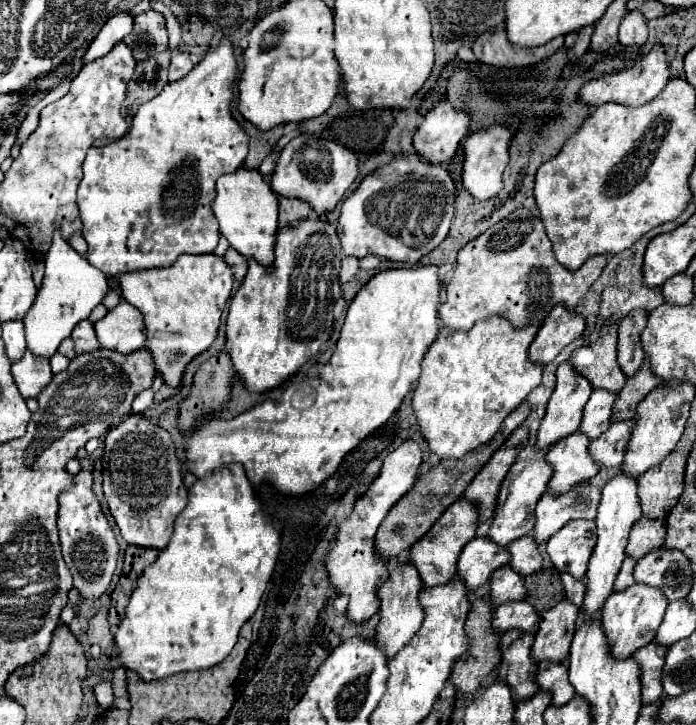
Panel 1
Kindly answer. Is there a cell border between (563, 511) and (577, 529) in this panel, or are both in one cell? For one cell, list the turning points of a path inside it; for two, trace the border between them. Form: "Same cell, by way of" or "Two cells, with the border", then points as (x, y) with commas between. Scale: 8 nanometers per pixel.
Two cells, with the border (547, 542), (552, 537), (552, 534), (558, 532), (566, 522), (573, 519), (595, 521)

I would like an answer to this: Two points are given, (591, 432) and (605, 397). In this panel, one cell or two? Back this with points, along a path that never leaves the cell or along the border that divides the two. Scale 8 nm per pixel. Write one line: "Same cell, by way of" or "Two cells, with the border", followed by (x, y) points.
Same cell, by way of (590, 407)

